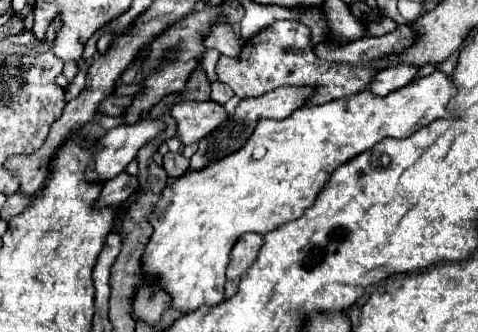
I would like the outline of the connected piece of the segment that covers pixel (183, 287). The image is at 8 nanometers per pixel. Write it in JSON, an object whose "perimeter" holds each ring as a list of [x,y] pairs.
{"perimeter":[[[436,69],[434,73],[420,77],[384,97],[364,89],[362,93],[340,97],[338,101],[330,101],[326,105],[312,105],[310,109],[300,107],[282,121],[260,121],[242,149],[224,157],[224,161],[216,161],[206,171],[202,169],[198,173],[184,173],[166,185],[150,217],[154,233],[144,249],[142,269],[150,269],[150,273],[162,273],[162,281],[166,281],[166,289],[170,289],[170,295],[174,297],[174,307],[182,309],[184,313],[190,313],[202,305],[222,303],[226,267],[238,237],[244,233],[264,235],[286,221],[298,219],[298,215],[302,215],[304,209],[314,203],[318,191],[324,187],[338,165],[350,161],[362,151],[368,151],[384,137],[404,139],[430,121],[444,117],[448,113],[446,105],[450,97],[456,95],[456,91],[458,89],[452,81],[452,75]]]}

